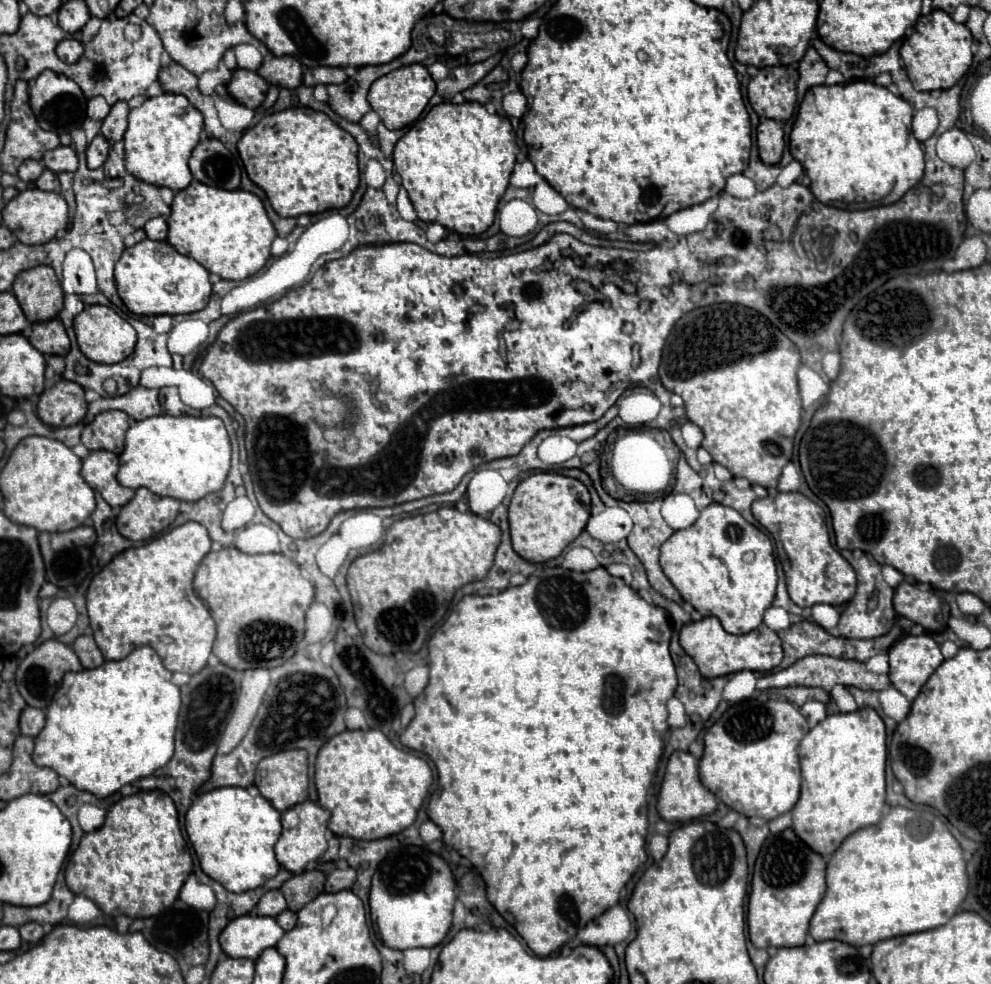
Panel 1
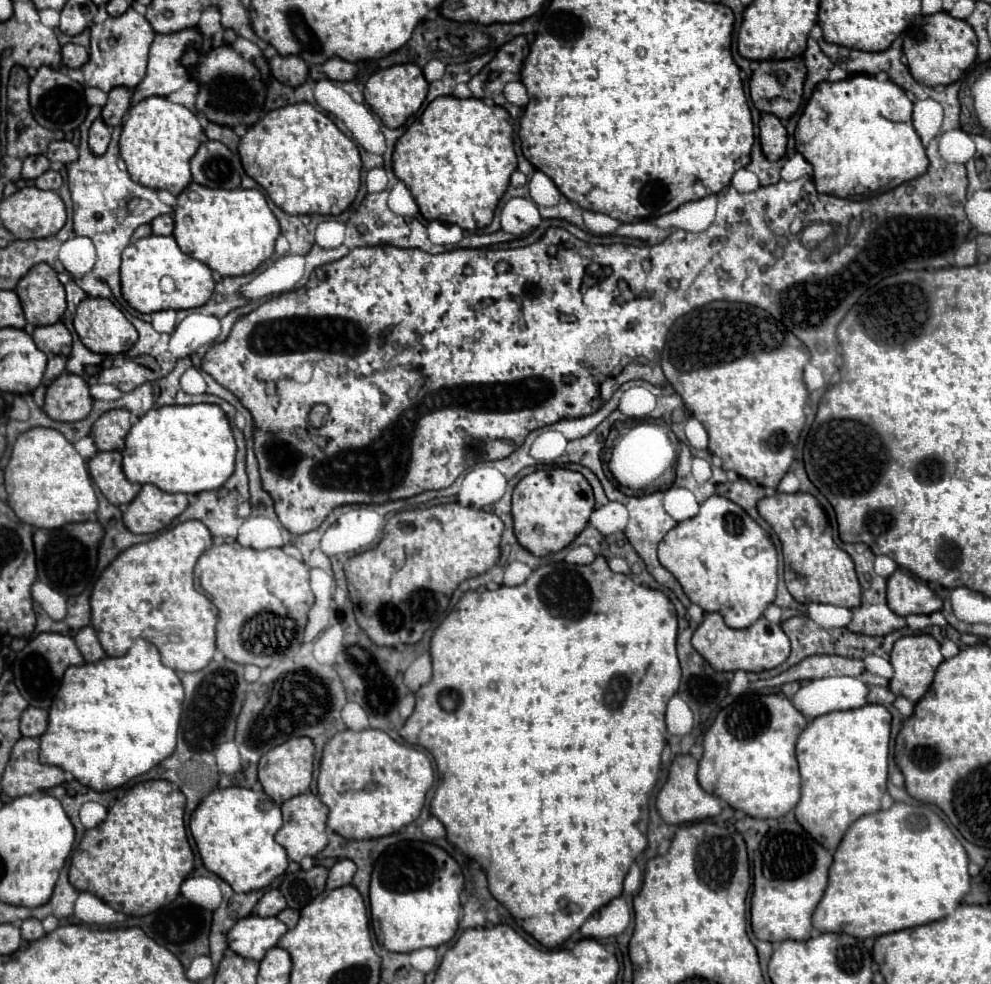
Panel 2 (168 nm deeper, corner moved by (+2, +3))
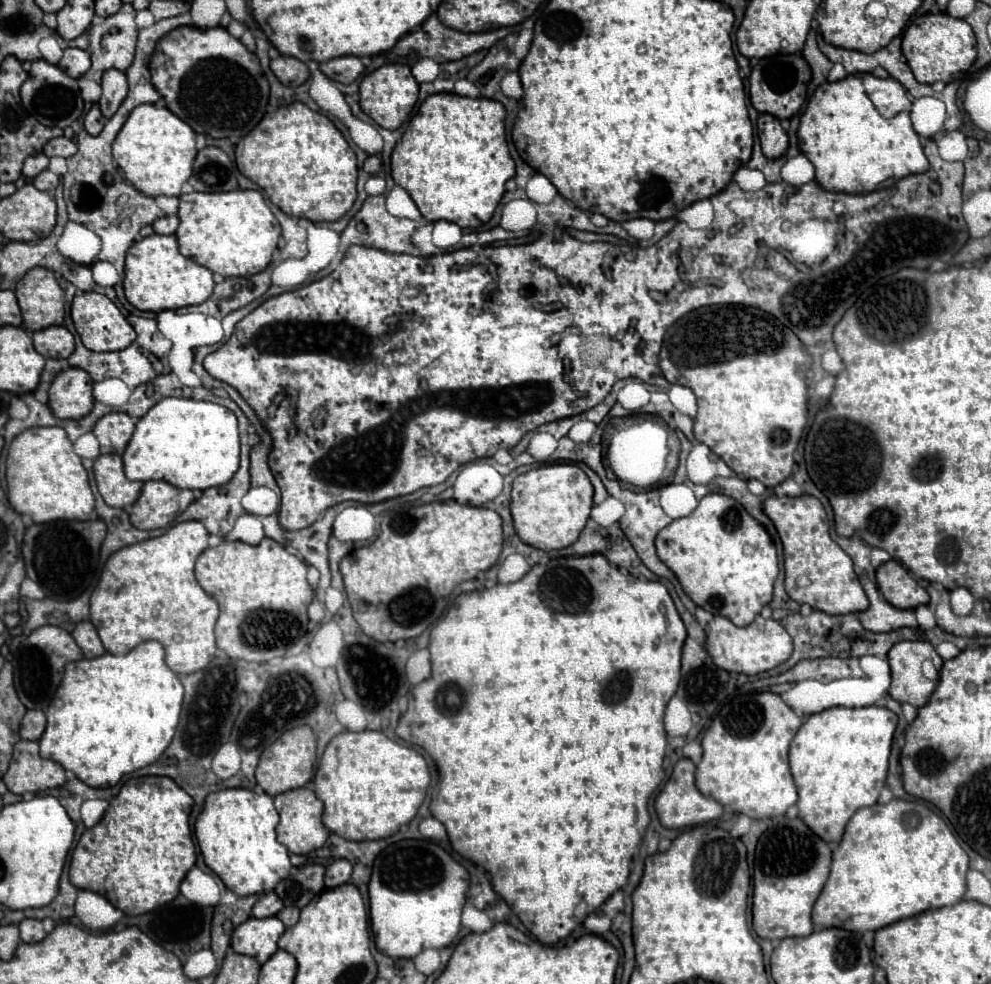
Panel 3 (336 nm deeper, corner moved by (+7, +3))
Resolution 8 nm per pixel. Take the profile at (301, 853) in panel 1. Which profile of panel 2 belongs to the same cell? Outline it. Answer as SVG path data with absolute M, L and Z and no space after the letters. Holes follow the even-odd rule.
M304 793L298 797L292 797L281 805L283 816L282 829L276 833L276 843L280 843L288 857L296 863L300 863L304 857L315 857L326 847L326 819L328 819L328 807L312 793Z

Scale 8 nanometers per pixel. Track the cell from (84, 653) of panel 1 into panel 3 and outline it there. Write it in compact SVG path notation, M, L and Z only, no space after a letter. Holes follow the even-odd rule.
M81 621L73 631L73 639L77 641L77 645L81 647L81 651L87 659L93 659L93 657L99 657L105 653L105 647L91 621Z

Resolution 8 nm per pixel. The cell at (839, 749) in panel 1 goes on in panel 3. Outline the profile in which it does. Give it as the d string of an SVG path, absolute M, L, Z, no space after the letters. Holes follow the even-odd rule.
M831 707L811 715L791 741L789 765L799 793L799 817L823 841L841 841L847 821L861 807L877 803L885 787L897 715L887 707Z

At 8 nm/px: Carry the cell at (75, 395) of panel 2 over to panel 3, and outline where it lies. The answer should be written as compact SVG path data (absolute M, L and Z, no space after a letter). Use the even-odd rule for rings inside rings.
M85 369L61 371L49 389L49 407L59 419L81 419L93 409L93 379Z

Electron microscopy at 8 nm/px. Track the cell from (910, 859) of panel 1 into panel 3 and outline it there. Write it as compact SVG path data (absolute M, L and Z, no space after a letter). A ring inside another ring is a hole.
M893 799L885 805L875 803L861 807L847 823L839 847L833 851L831 875L813 907L813 923L819 927L841 927L853 933L877 931L893 921L913 917L917 913L955 905L967 889L965 875L969 857L957 843L947 823L923 803Z

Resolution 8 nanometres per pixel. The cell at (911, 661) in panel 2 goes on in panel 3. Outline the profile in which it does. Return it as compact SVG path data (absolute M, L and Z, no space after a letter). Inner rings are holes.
M899 641L889 651L889 667L891 667L891 689L889 695L899 703L911 703L913 707L923 707L937 683L929 681L921 673L921 663L925 659L935 661L937 667L943 665L943 659L937 655L931 643L927 641Z

